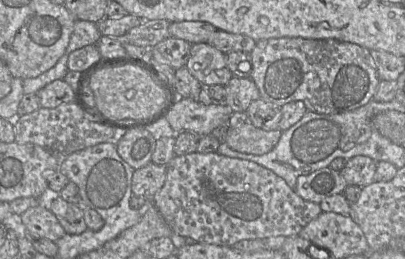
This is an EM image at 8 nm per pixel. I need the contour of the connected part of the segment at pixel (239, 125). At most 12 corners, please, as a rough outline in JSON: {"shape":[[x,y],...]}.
{"shape":[[233,112],[223,141],[235,151],[264,155],[280,129],[255,127],[246,112]]}

